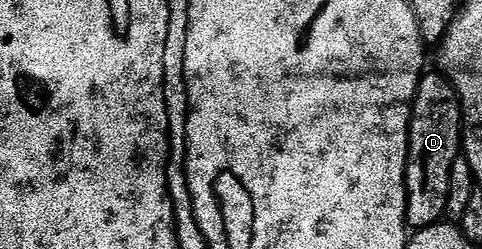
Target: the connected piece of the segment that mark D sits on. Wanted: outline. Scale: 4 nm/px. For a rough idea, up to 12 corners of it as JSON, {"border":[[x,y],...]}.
{"border":[[425,73],[408,126],[408,226],[448,212],[462,154],[452,81]]}

